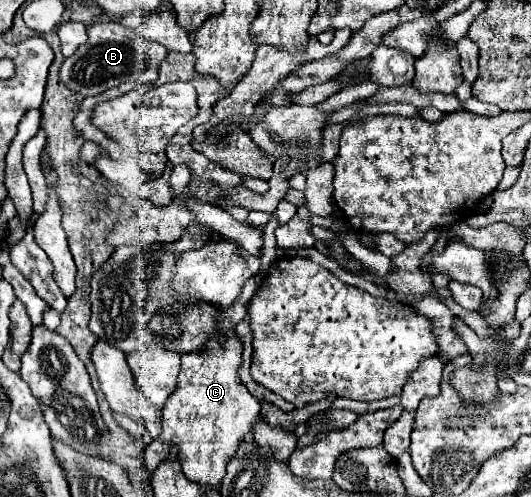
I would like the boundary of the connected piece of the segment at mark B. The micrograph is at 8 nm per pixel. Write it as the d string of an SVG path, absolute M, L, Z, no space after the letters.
M119 22L93 24L87 34L89 40L73 56L65 58L59 70L61 82L81 96L97 96L129 80L139 84L151 84L159 78L159 66L169 54L165 46L137 36L133 30L123 28Z

